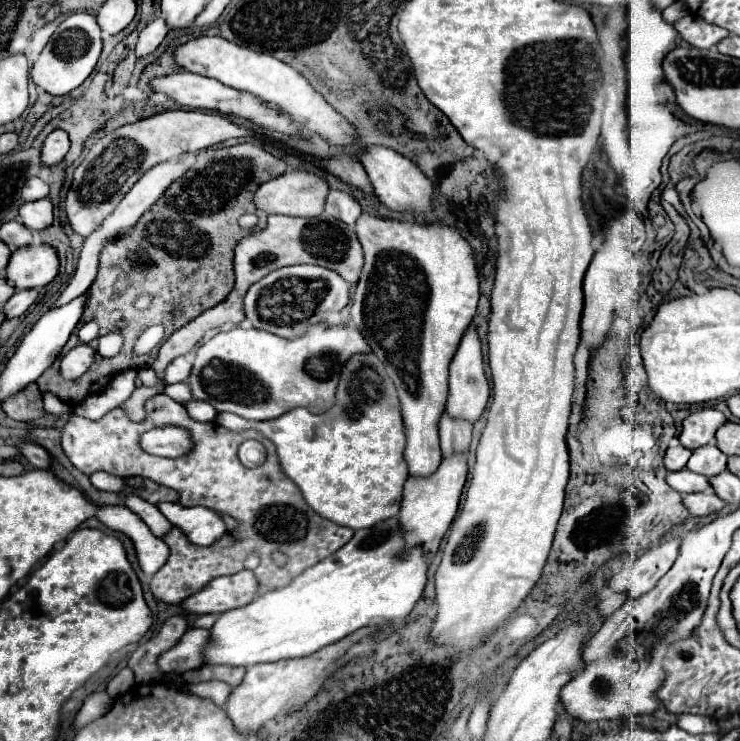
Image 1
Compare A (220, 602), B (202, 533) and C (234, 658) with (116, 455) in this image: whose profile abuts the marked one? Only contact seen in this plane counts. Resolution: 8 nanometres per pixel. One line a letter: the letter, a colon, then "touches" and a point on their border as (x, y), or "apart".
A: touches (209, 581)
B: touches (196, 543)
C: touches (314, 564)

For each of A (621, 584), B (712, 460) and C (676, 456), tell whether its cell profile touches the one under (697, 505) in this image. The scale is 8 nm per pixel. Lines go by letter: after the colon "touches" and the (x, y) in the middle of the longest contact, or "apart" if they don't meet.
A: apart
B: apart
C: apart

